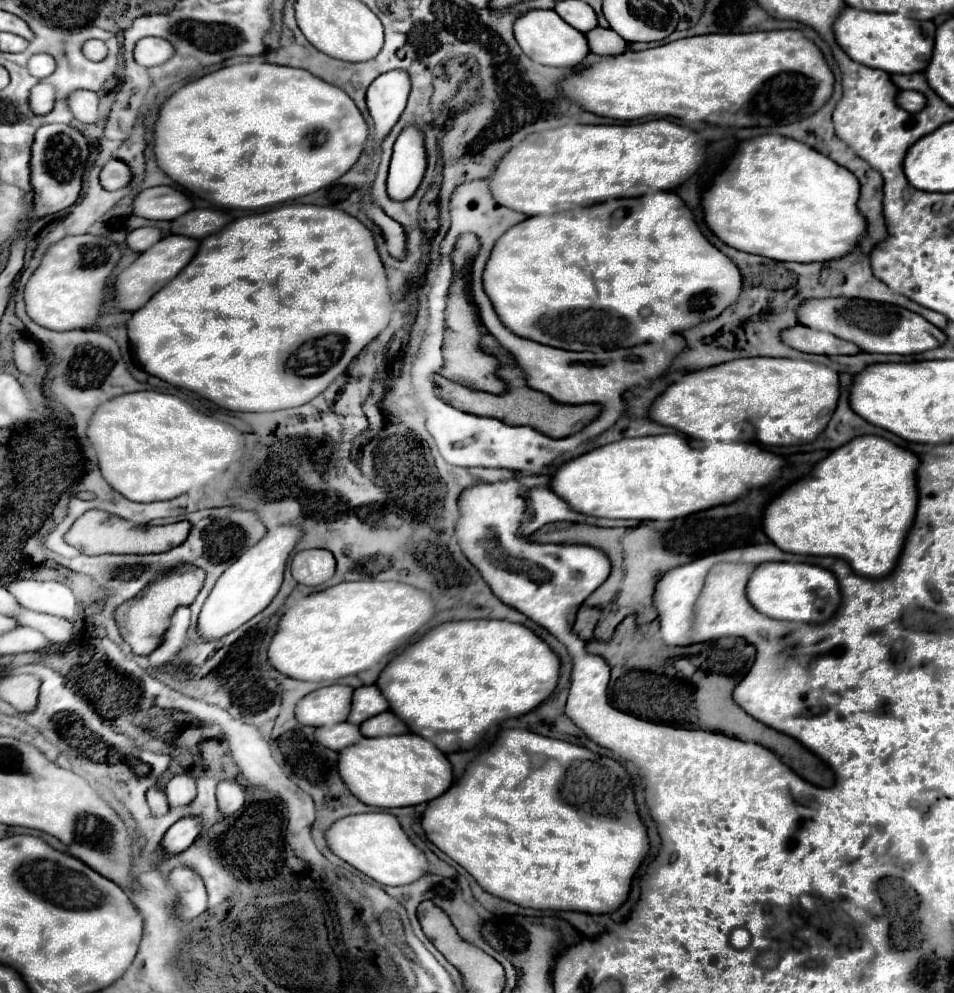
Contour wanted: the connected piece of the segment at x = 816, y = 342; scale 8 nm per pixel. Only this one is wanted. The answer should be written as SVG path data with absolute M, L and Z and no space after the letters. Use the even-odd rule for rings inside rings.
M797 325L797 327L783 331L781 339L789 347L799 349L803 353L819 353L819 355L857 355L857 353L863 353L863 349L851 341L839 339L831 333L817 331L817 329L805 327L805 325Z

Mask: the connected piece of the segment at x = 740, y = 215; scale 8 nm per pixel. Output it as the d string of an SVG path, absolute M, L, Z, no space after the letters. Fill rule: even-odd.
M761 135L739 145L727 169L703 195L703 209L709 229L739 251L815 263L841 259L863 239L867 223L855 207L857 201L859 179L851 171L805 143L781 135Z

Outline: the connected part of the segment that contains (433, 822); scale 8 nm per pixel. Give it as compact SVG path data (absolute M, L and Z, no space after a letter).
M505 729L499 733L497 741L493 743L491 751L487 749L485 753L481 753L465 771L463 781L453 785L451 789L447 789L443 795L439 795L437 799L429 801L425 813L423 813L423 829L427 833L427 837L443 851L447 853L455 863L459 863L461 867L465 867L467 873L473 875L473 879L491 895L511 901L519 907L527 907L527 909L537 909L537 911L583 911L583 913L591 913L591 915L607 915L613 913L615 909L619 909L631 891L631 881L637 873L637 869L641 867L641 863L645 861L647 853L649 853L649 835L647 835L647 827L639 817L639 823L625 823L623 817L603 817L603 815L639 815L637 805L635 805L635 793L633 793L633 779L629 777L627 769L617 763L611 757L593 753L585 747L567 743L567 741L559 741L559 739L551 739L551 737L543 737L525 729Z

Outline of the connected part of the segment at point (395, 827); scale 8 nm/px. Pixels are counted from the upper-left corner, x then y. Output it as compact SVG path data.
M363 813L339 819L337 823L333 823L325 837L327 845L337 857L341 857L381 885L409 885L429 873L425 853L413 845L409 835L403 831L399 819L391 813Z

